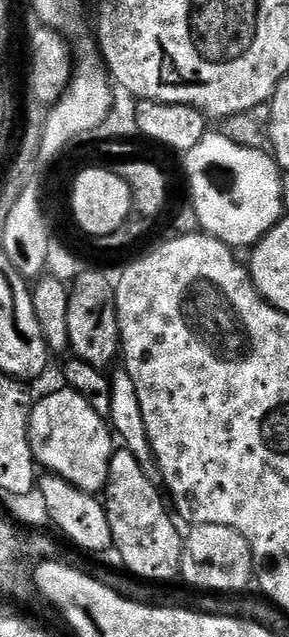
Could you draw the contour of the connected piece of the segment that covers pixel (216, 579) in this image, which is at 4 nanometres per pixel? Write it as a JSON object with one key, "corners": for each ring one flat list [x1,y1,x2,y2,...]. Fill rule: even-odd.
{"corners":[[193,524,185,532,182,541,182,569,180,579,185,586,199,593,242,593,247,590,249,583,255,582,254,554,248,541,239,531,228,525]]}

